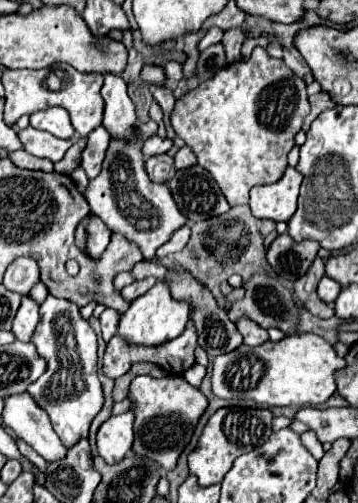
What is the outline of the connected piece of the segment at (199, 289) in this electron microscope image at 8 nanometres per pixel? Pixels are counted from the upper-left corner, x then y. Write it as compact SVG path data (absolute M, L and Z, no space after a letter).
M181 270L181 272L169 272L169 274L167 274L167 282L169 282L171 292L173 292L175 298L179 298L179 300L189 300L189 302L193 304L191 320L193 320L193 324L195 324L195 328L197 328L197 334L199 334L199 336L205 336L205 352L207 352L209 356L215 358L215 356L233 352L235 348L241 346L243 338L241 338L237 326L227 318L227 310L221 310L221 308L215 304L211 292L209 292L207 288L203 288L199 282L195 282L195 280L191 278L191 274L187 274L185 270Z

